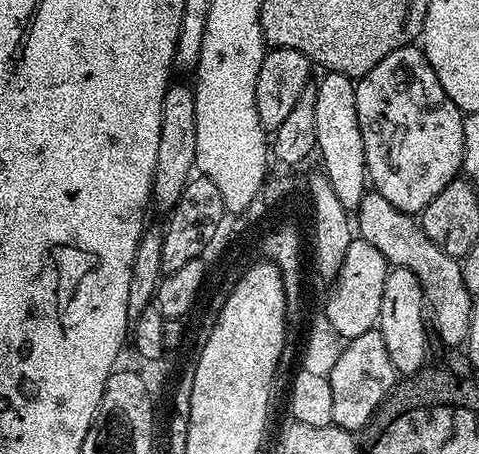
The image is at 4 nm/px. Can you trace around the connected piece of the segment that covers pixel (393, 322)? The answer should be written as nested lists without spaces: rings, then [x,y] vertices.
[[[393,266],[386,277],[386,289],[382,289],[378,330],[382,333],[382,339],[386,341],[390,361],[401,376],[414,375],[425,366],[424,354],[428,351],[428,335],[424,332],[425,315],[426,300],[418,277],[414,277],[410,269]]]

